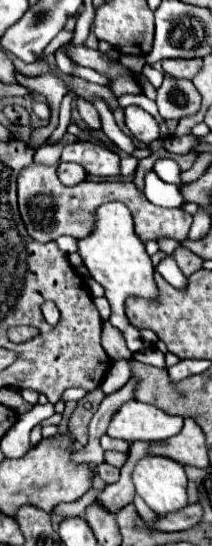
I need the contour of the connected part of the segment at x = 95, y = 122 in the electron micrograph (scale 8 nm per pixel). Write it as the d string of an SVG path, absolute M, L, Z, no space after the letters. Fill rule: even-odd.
M79 99L79 101L77 101L77 107L79 107L79 113L81 113L83 121L85 121L91 129L101 131L101 117L99 117L97 109L95 109L91 103L87 103L85 99Z

